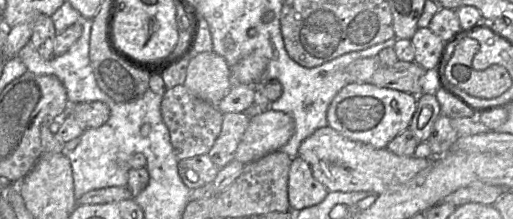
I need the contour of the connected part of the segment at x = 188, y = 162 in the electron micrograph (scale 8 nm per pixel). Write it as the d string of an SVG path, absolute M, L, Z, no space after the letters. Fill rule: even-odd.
M207 154L193 156L178 162L178 173L190 190L212 183L219 170Z

